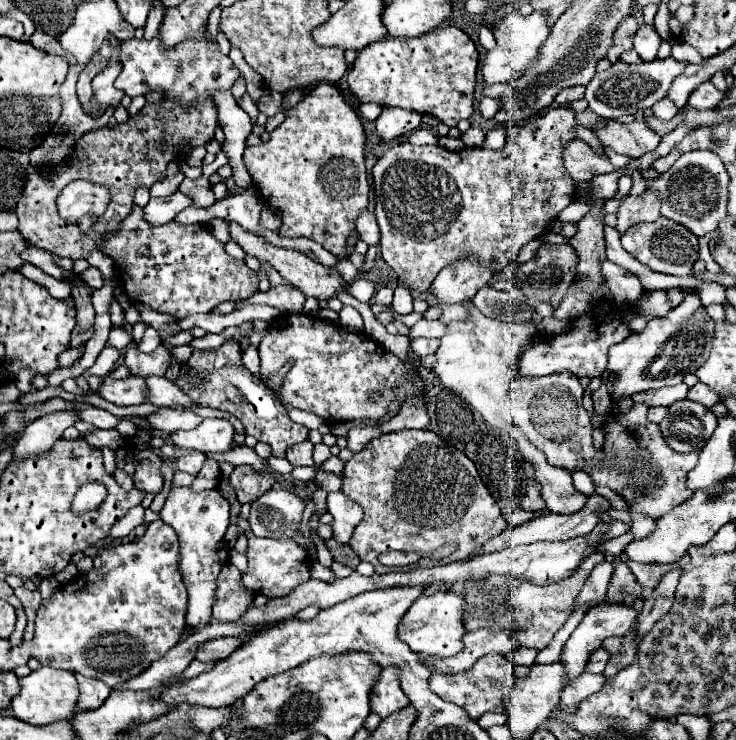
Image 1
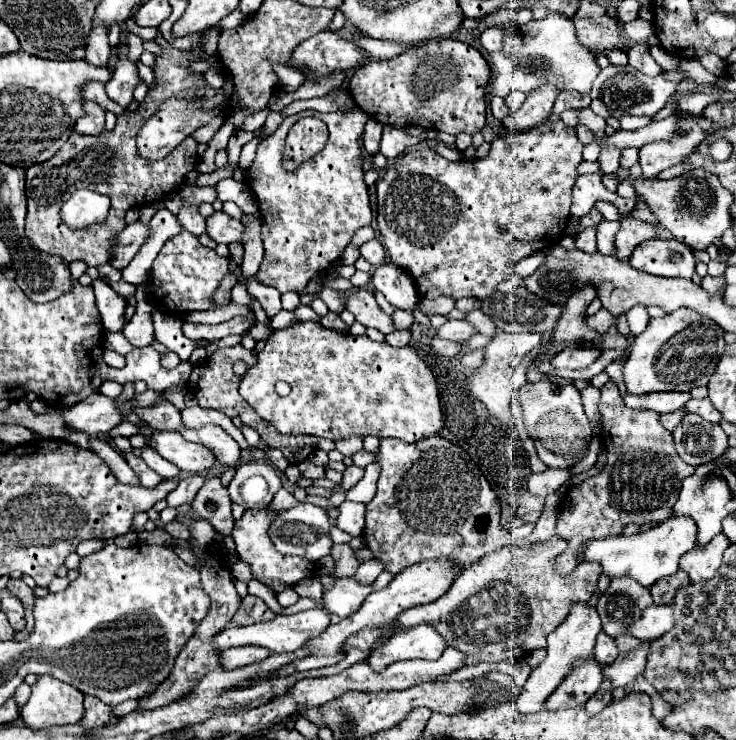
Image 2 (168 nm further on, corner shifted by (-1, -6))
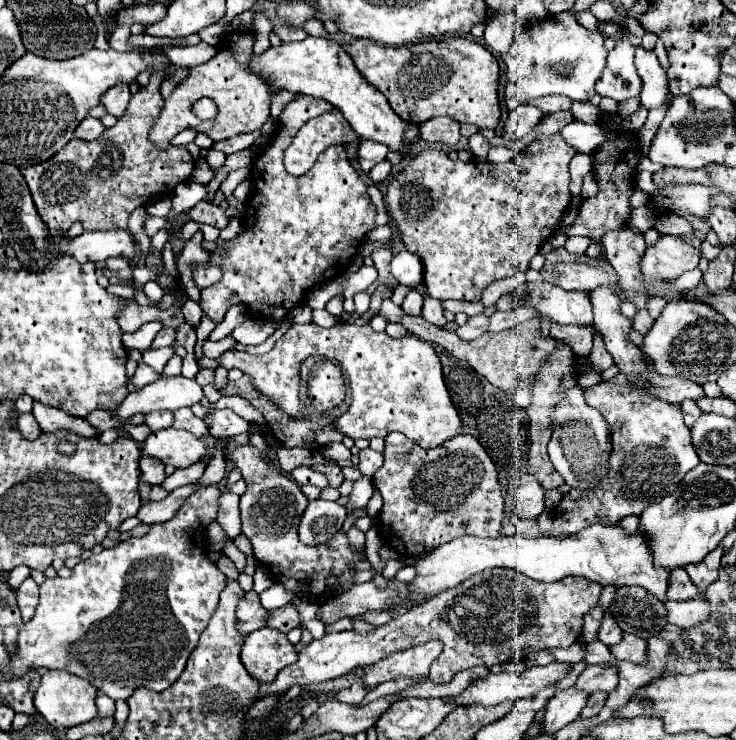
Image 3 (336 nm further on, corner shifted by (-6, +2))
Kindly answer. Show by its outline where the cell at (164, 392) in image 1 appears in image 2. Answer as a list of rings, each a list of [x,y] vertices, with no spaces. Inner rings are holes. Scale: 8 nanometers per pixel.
[[[195,406],[195,408],[185,408],[183,412],[181,412],[181,416],[183,416],[183,424],[187,426],[187,428],[201,428],[201,426],[205,426],[205,424],[215,424],[215,426],[219,426],[219,428],[223,428],[243,450],[267,450],[267,446],[263,444],[263,442],[259,442],[257,446],[249,446],[247,444],[247,440],[243,438],[243,434],[241,434],[241,430],[231,422],[231,418],[229,416],[225,416],[223,412],[217,412],[217,410],[209,410],[209,408],[201,408],[201,406]]]

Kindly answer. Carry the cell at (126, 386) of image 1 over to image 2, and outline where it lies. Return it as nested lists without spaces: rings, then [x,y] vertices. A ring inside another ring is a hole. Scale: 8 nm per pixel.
[[[163,402],[159,406],[143,408],[143,410],[139,408],[137,416],[141,420],[145,420],[155,430],[181,430],[181,428],[185,428],[181,422],[179,410],[171,402]]]

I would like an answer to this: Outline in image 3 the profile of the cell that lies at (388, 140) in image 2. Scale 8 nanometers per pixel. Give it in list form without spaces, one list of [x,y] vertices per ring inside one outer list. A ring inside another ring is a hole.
[[[362,140],[360,144],[360,150],[358,150],[358,162],[360,162],[360,168],[364,172],[370,172],[374,164],[378,164],[380,160],[386,158],[388,154],[388,146],[386,144],[378,144],[374,140]]]

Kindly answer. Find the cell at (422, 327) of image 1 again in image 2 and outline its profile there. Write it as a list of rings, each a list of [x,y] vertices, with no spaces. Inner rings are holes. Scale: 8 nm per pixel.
[[[447,320],[447,322],[437,330],[437,336],[439,336],[439,338],[447,338],[447,340],[453,340],[453,342],[469,340],[469,338],[475,336],[475,334],[477,334],[475,326],[471,326],[471,324],[465,322],[465,320]]]

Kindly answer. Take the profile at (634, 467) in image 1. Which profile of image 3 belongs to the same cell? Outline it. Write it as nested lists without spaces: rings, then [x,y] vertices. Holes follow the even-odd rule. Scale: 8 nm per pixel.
[[[624,374],[600,382],[584,390],[586,404],[596,408],[612,428],[612,456],[606,480],[594,490],[572,488],[564,494],[554,510],[552,536],[578,534],[582,528],[596,522],[620,522],[630,514],[640,514],[650,504],[660,502],[672,494],[686,472],[700,464],[698,454],[690,442],[690,430],[682,422],[682,412],[676,404],[648,398],[640,386],[648,374],[638,374],[638,388],[630,390]]]

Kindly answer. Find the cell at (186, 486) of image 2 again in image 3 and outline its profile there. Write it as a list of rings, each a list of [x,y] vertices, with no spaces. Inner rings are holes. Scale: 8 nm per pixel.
[[[186,484],[182,488],[176,488],[174,492],[168,494],[166,500],[162,500],[162,502],[150,502],[150,504],[142,506],[136,516],[144,524],[162,524],[162,522],[168,522],[180,510],[180,506],[188,500],[188,496],[196,488],[198,488],[196,484]]]

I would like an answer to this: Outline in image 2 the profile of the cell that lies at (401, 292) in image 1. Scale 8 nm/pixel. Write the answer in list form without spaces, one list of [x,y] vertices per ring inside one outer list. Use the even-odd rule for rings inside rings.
[[[381,264],[371,278],[375,290],[383,292],[385,298],[401,310],[415,310],[419,296],[413,284],[413,278],[403,270],[395,268],[395,264]]]

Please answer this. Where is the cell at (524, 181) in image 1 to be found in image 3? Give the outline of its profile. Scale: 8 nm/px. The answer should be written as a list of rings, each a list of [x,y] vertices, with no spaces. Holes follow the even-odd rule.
[[[556,132],[536,138],[526,150],[516,152],[512,160],[502,164],[450,160],[446,152],[428,146],[412,156],[408,166],[392,172],[386,184],[388,214],[398,226],[408,252],[420,256],[428,294],[440,300],[476,302],[488,284],[526,272],[530,258],[560,230],[560,220],[572,202],[568,164],[576,154],[578,150]]]

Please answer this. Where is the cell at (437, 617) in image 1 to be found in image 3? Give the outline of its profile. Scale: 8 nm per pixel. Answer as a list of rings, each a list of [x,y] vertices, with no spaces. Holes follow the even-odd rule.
[[[428,640],[424,644],[392,652],[386,658],[378,660],[366,670],[366,684],[378,686],[380,682],[394,680],[398,676],[420,676],[428,674],[428,668],[434,658],[438,658],[442,652],[442,644],[438,640]]]

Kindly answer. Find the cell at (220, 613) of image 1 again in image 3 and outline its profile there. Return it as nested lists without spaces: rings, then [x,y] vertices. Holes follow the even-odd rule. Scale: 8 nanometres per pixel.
[[[286,604],[282,608],[276,608],[266,618],[266,626],[276,628],[280,632],[288,632],[288,628],[294,628],[294,624],[300,624],[300,618],[298,618],[294,604]]]

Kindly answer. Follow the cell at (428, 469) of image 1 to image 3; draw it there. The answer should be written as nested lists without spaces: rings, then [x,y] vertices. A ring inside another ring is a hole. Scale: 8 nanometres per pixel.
[[[400,432],[386,436],[384,466],[372,476],[374,486],[384,498],[378,514],[384,542],[400,556],[420,556],[438,546],[470,534],[498,538],[502,526],[504,498],[496,466],[470,434],[458,434],[438,448],[424,450]]]

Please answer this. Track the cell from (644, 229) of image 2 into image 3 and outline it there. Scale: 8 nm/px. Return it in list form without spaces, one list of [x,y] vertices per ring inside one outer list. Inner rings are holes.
[[[622,228],[614,232],[606,232],[602,236],[602,246],[604,246],[606,260],[618,272],[626,300],[634,302],[638,310],[646,308],[648,296],[642,292],[642,284],[640,284],[640,278],[642,278],[640,258],[642,258],[642,252],[646,250],[644,236],[636,230]]]

